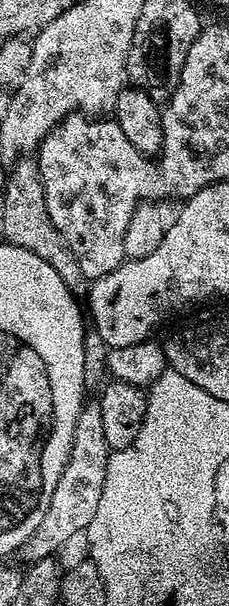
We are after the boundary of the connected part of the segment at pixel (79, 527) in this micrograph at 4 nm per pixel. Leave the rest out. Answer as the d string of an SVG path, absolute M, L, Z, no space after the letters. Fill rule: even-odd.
M96 400L85 401L78 416L78 424L74 424L74 440L68 463L58 480L58 488L54 488L54 496L50 496L50 508L46 516L42 516L42 524L34 528L18 551L19 557L25 558L25 563L53 557L59 546L66 545L75 534L83 535L87 531L90 520L94 520L94 512L98 512L98 500L102 500L102 484L106 480L109 453L106 432L102 429L100 403Z

